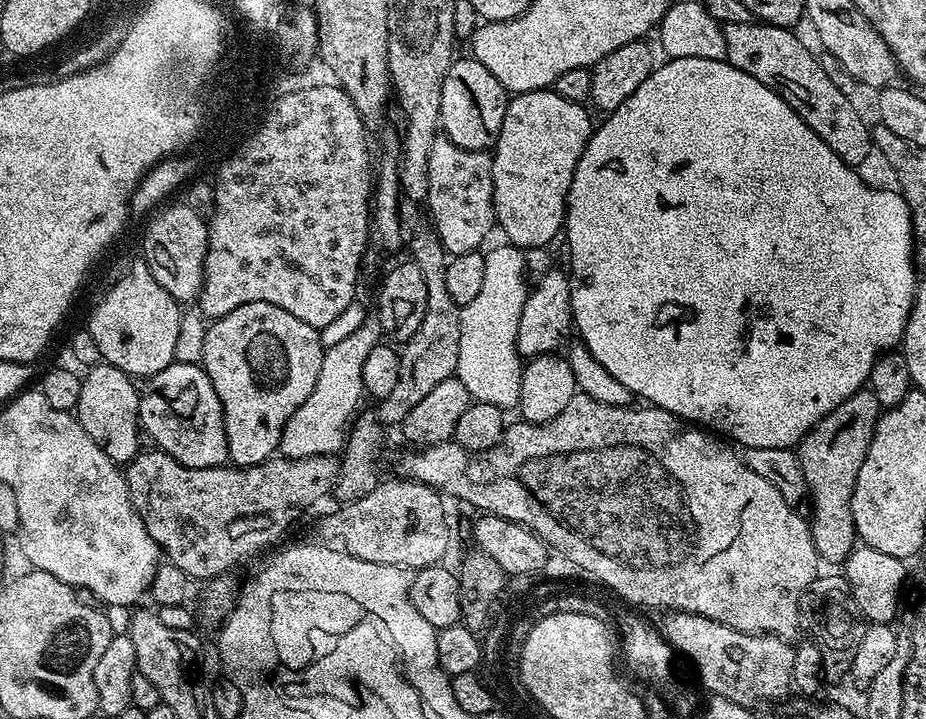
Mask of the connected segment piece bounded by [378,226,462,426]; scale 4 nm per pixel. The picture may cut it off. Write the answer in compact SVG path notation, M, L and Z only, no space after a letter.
M431 227L416 228L412 232L412 237L407 237L406 248L411 263L422 270L422 278L426 278L426 314L422 314L422 326L414 330L410 339L403 341L400 352L400 377L398 386L386 394L384 400L379 401L378 416L385 425L403 425L406 414L438 386L438 382L446 382L446 378L456 375L458 366L458 342L462 338L462 326L460 325L461 305L450 298L450 293L446 290L446 266L449 257L444 248L440 245L440 240L436 237L435 231Z

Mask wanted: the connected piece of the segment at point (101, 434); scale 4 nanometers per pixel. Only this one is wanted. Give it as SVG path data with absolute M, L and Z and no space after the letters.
M99 362L89 367L84 372L80 381L80 389L78 390L78 402L74 409L74 415L77 422L82 426L82 430L86 430L86 434L90 434L90 438L94 438L94 442L107 454L112 463L117 466L127 465L129 460L135 458L137 452L141 451L142 444L136 435L141 435L140 426L140 397L141 393L136 392L133 377L126 375L122 370L118 370L112 364Z

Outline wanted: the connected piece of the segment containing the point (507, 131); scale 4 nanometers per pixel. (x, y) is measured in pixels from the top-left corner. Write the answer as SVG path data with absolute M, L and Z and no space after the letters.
M543 88L542 90L534 90L533 92L518 92L509 99L506 106L506 118L502 118L502 130L498 134L498 142L492 157L492 177L494 178L494 186L492 187L492 209L496 215L496 223L499 231L504 231L503 239L507 243L513 244L515 248L521 250L529 250L528 248L544 248L556 235L561 235L562 229L566 224L566 213L568 210L568 191L572 185L574 178L574 170L578 166L578 162L582 158L582 154L588 145L588 139L591 138L594 131L594 120L588 117L589 109L578 102L570 102L570 98L562 98L562 94L558 94L555 90Z

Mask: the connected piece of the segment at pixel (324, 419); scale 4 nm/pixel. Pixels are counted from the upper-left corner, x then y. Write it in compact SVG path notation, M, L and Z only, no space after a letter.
M367 318L358 330L347 335L342 342L325 347L322 370L318 370L318 382L314 382L310 398L306 398L306 402L294 410L290 422L286 422L282 430L278 449L281 457L297 460L303 456L336 454L343 449L346 429L361 407L360 396L365 395L361 376L362 362L366 362L366 354L370 354L372 347L381 343L381 340L379 320Z

